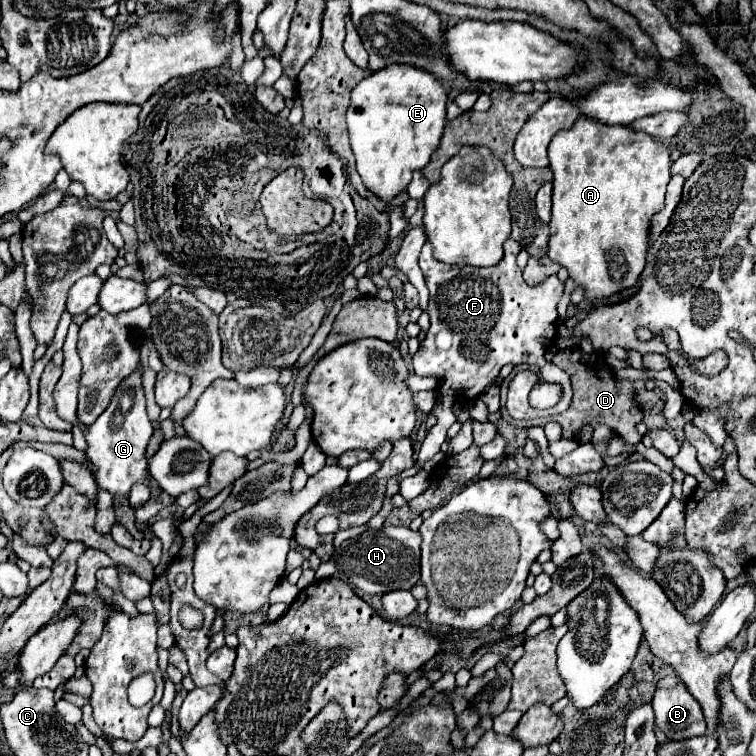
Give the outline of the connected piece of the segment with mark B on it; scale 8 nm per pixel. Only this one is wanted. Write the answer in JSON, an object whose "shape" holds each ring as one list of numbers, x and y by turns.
{"shape":[[683,683,675,689,659,689,653,697,653,711,657,727,667,739,689,739,705,735,705,719,699,703]]}

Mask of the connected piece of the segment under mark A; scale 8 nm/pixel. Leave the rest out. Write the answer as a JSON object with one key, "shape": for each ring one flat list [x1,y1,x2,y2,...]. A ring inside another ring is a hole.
{"shape":[[579,117,571,131,559,131,549,145,549,161,553,171,553,217,547,257,569,271,569,277,585,289,585,299,615,295,635,287,645,269,645,253,649,247,649,221,665,207,665,187,671,179,669,149,651,135,633,131,623,125,603,125,595,119]]}

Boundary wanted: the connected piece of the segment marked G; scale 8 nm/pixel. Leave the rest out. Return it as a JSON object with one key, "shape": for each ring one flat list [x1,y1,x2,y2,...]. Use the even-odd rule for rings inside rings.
{"shape":[[139,367,139,371,135,371,121,383,107,411,85,431,85,441,87,441,85,457,91,465,95,483,99,489,109,491,113,497,127,497,135,483,143,483,147,487,151,485,151,477,147,475,145,447,149,437,153,435,153,425,145,411,141,373,143,369]]}

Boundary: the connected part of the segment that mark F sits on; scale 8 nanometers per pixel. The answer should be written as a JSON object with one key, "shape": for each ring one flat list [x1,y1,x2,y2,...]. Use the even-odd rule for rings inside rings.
{"shape":[[515,239,505,241,505,257,491,267,455,267,445,265,433,257,431,243,425,243,419,255,419,267,425,275,431,299,429,299,429,317,431,327,427,331,421,349,413,357,413,371,417,375,435,375,441,385,437,389,437,403,433,415,437,415,437,425,427,433,421,451,419,463,423,465,435,453,441,451,443,441,447,439,447,429,457,421,453,405,471,403,479,393,499,375,505,365,535,365,541,371,557,369,557,383,563,387,563,395,555,405,555,413,563,413,571,403,571,381,563,369,545,361,545,351,557,337,557,303,563,295,563,283,557,277,549,277,537,287,529,287,523,281,521,269,515,263,519,253,519,243]]}

